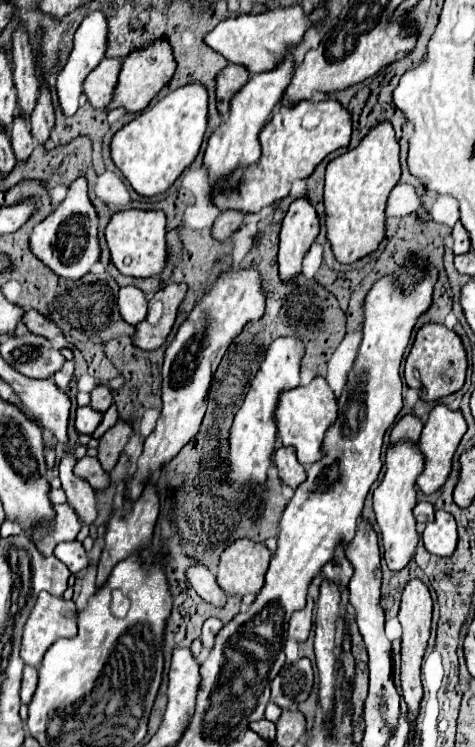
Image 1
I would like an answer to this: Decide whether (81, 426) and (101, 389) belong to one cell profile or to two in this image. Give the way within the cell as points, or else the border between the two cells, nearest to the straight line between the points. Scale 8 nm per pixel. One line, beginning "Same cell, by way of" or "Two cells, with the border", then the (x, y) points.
Two cells, with the border (90, 405), (95, 407), (95, 409), (98, 409), (100, 412), (104, 413)

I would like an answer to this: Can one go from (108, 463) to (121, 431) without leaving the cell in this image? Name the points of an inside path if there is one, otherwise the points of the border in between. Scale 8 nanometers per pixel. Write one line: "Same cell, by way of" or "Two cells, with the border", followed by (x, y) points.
Same cell, by way of (114, 447)

